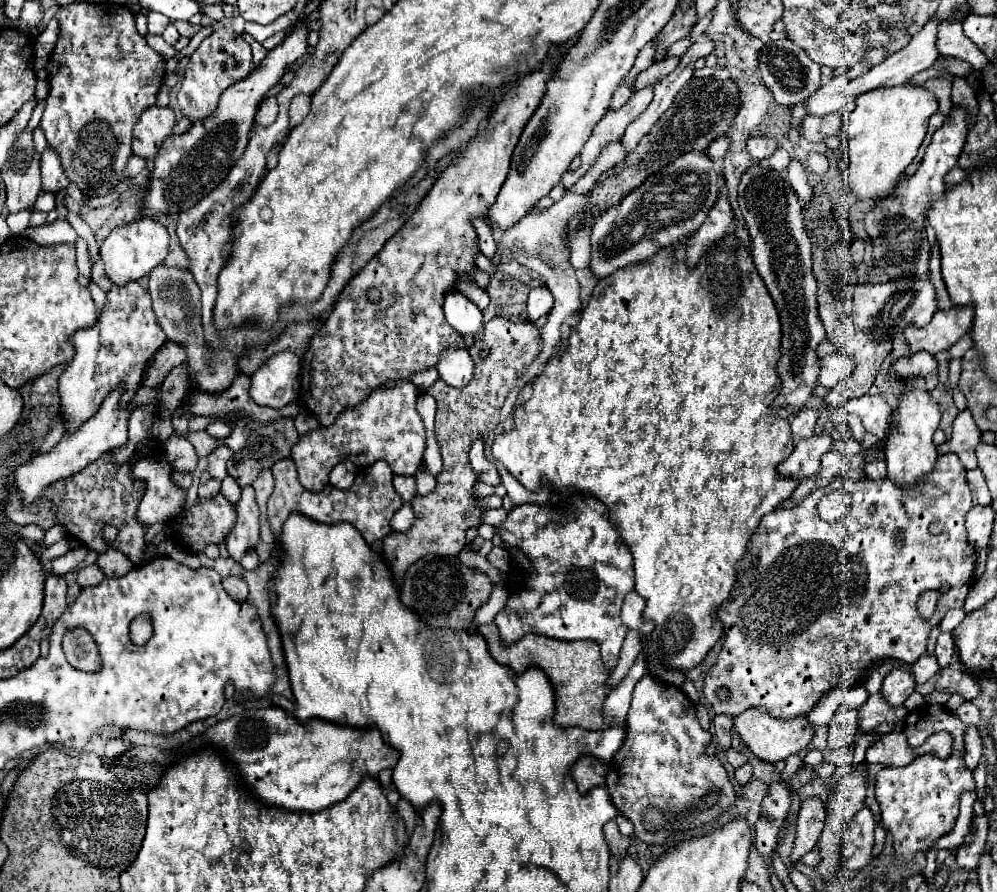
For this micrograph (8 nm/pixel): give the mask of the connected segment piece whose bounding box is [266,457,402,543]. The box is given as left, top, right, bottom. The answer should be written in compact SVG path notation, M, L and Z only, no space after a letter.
M290 457L276 461L276 465L272 465L272 475L274 475L276 485L274 485L274 491L268 499L266 513L268 513L268 523L274 533L276 543L280 543L280 531L282 531L282 525L290 513L300 513L300 515L310 517L318 523L346 521L346 523L354 525L366 541L378 541L390 533L390 519L402 507L402 499L398 497L398 493L394 491L394 485L392 485L392 473L390 473L388 465L384 465L382 461L360 471L356 475L352 487L346 491L336 489L332 485L326 485L324 491L318 491L318 493L304 489L298 481L296 463Z

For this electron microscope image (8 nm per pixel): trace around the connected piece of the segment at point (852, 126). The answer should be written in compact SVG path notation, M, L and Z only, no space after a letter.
M900 85L892 89L874 89L872 93L862 93L856 97L856 109L848 117L848 133L846 133L846 151L848 151L848 167L844 175L848 179L850 191L854 199L884 199L892 197L898 189L898 181L904 169L912 163L918 153L918 147L928 131L928 119L938 111L936 97L922 87Z

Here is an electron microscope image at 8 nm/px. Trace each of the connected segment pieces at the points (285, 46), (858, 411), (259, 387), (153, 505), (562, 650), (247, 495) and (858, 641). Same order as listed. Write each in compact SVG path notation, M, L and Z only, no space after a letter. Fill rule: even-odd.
M302 13L302 17L298 17L296 25L284 37L284 41L272 51L268 51L262 63L248 77L240 79L236 85L228 87L222 93L220 103L210 117L206 117L200 123L194 123L188 133L172 135L168 137L168 141L164 141L160 153L154 159L150 189L144 197L144 207L146 207L144 215L154 217L160 213L180 213L182 209L190 209L202 197L206 197L216 185L220 185L220 181L224 181L224 177L230 173L230 169L242 157L248 145L260 101L274 85L282 83L284 73L290 69L294 61L308 55L310 21L312 17Z
M880 395L858 397L850 403L846 403L846 409L848 409L848 413L860 417L860 421L862 421L864 439L860 445L872 447L884 437L884 429L888 425L892 409Z
M292 351L272 355L254 375L250 395L258 405L280 409L298 395L300 357Z
M140 457L132 463L132 477L146 483L142 503L138 505L136 519L142 525L168 523L186 505L186 491L170 481L170 467L160 459Z
M494 623L478 625L476 631L486 639L488 651L498 663L514 669L516 673L524 673L526 669L534 665L548 675L548 679L552 681L554 693L556 693L556 715L554 715L556 725L560 727L576 725L584 729L606 729L608 727L602 721L602 703L608 695L608 691L604 689L608 671L602 665L600 647L596 641L560 641L560 639L548 639L544 635L528 635L516 645L504 647Z
M254 487L242 489L242 499L236 503L238 523L226 537L226 547L232 559L242 559L260 541L260 507L256 503Z
M944 453L940 455L940 461L936 463L936 469L932 473L932 477L928 477L928 481L924 481L924 485L920 485L920 489L916 489L916 493L900 493L900 489L896 489L896 485L892 485L892 481L888 479L880 479L880 481L870 481L870 479L862 479L858 483L850 481L850 479L844 479L844 477L838 477L840 483L830 483L828 487L824 489L816 489L812 491L808 497L804 497L796 507L776 507L772 513L764 515L760 525L756 527L754 535L750 537L750 555L758 555L758 565L754 569L754 577L750 581L750 585L746 589L742 589L740 593L736 593L732 597L730 603L724 603L720 609L718 609L718 619L722 621L724 625L724 645L722 645L722 651L718 655L718 661L716 665L708 671L706 679L704 679L704 697L706 701L712 705L714 713L726 713L726 715L740 715L742 711L754 707L754 709L766 709L772 717L782 717L782 719L792 719L792 717L800 717L800 715L806 715L812 711L812 707L818 703L818 699L828 693L830 689L834 687L856 687L856 685L864 685L866 683L866 675L868 675L868 669L876 663L876 661L882 661L882 659L900 659L900 661L906 661L906 663L916 663L920 655L926 653L926 641L928 641L928 635L930 635L930 629L934 625L938 625L942 621L942 617L946 615L948 609L952 607L962 607L964 605L964 599L966 599L966 593L968 593L968 583L972 585L974 583L974 577L972 577L972 569L974 569L974 549L968 545L968 539L966 539L966 527L964 527L964 517L966 513L970 511L970 507L974 505L972 503L972 491L966 483L966 469L962 467L960 459L954 455L954 453ZM844 487L846 491L852 493L854 497L854 503L852 503L852 509L838 521L834 523L826 523L820 519L818 511L816 511L816 503L820 497L828 495L830 491L834 489L840 489ZM870 505L876 505L876 511L870 513L868 507ZM930 521L940 521L944 525L942 533L938 535L932 535L928 531L930 527ZM894 529L900 529L904 533L904 539L902 543L894 543L892 539L892 533ZM942 585L948 585L950 591L942 593L940 599L938 599L938 607L934 611L934 615L930 619L922 619L918 613L916 613L916 599L922 591L926 589L940 589ZM718 687L728 687L730 691L730 699L728 701L720 701L716 699L716 689Z

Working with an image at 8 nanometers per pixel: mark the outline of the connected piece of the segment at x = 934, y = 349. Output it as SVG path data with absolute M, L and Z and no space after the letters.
M952 307L948 311L936 311L926 327L906 327L904 339L910 351L940 353L952 347L972 327L972 307Z

